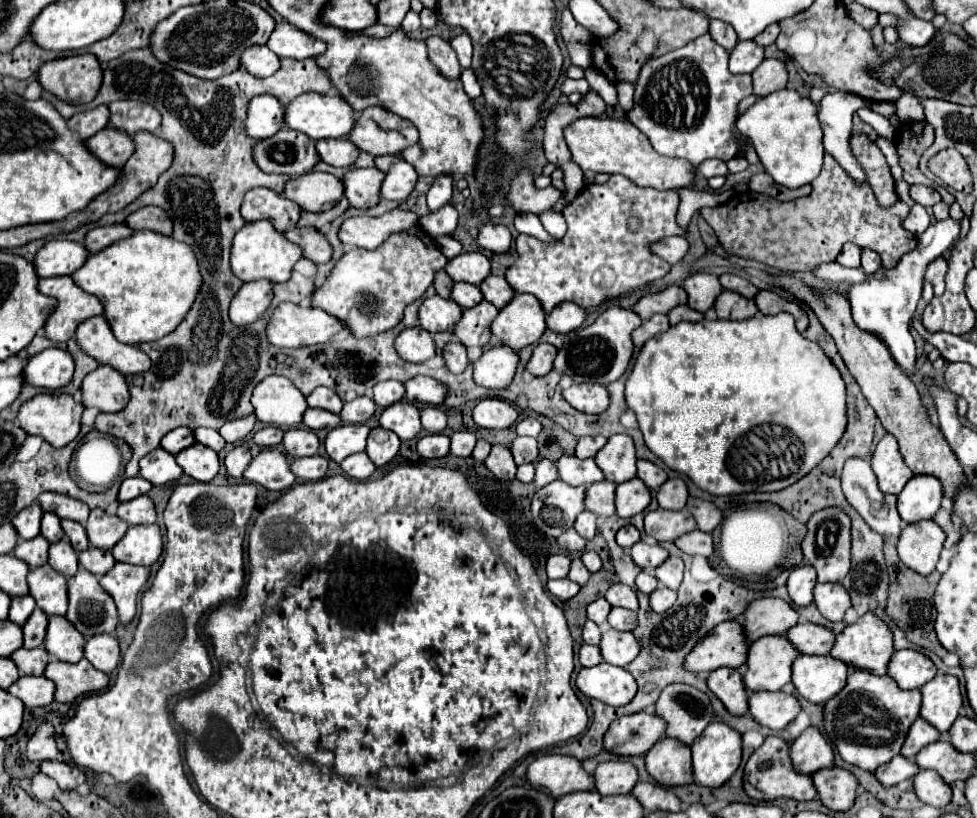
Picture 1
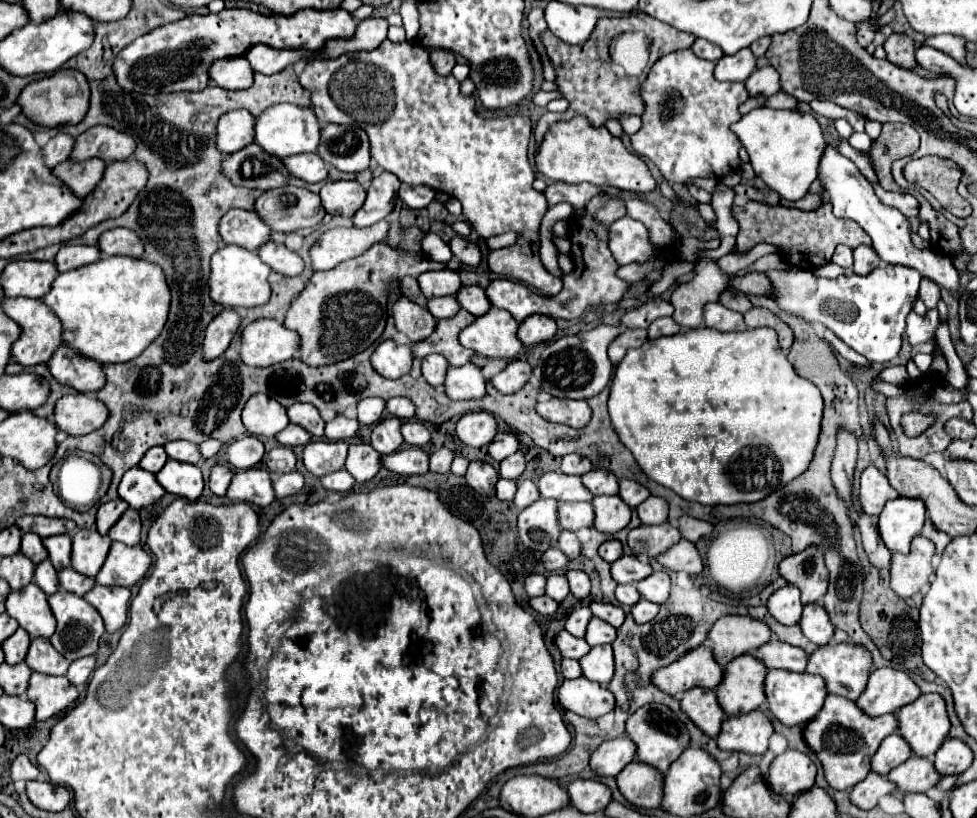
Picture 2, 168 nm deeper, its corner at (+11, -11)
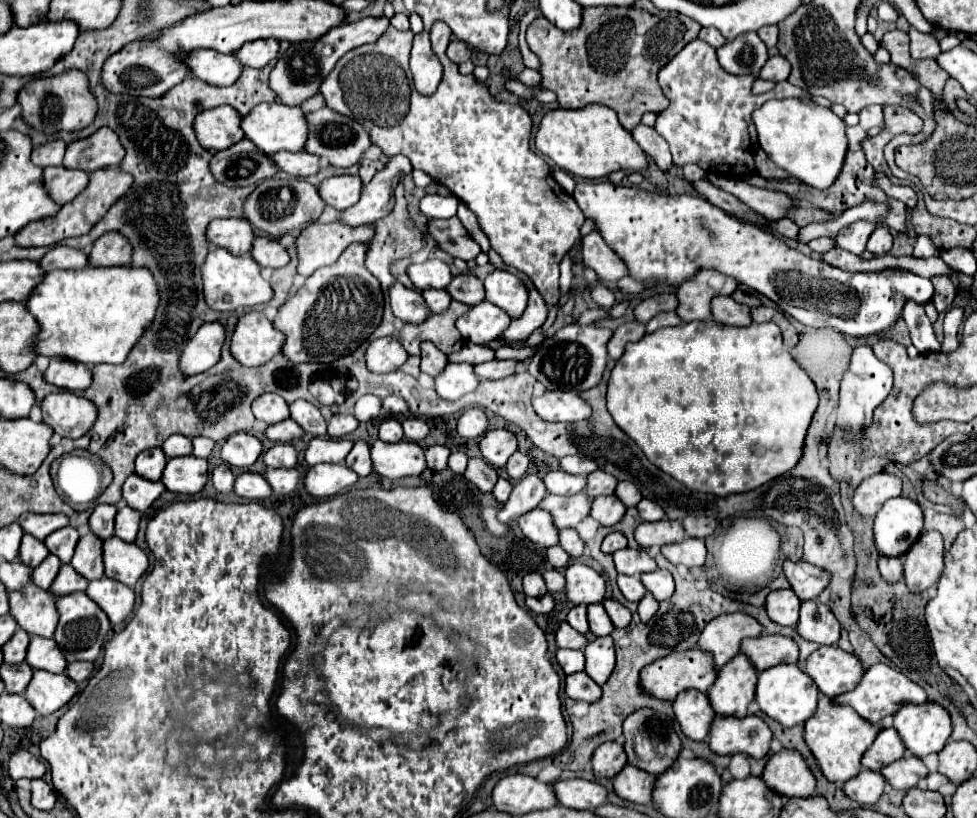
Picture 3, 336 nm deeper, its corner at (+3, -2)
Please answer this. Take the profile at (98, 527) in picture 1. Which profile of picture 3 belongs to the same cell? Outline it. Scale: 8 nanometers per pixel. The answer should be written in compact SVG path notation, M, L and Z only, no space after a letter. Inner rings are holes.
M87 533L79 539L75 547L75 555L71 559L71 567L85 577L87 581L95 581L103 577L103 541L93 533Z

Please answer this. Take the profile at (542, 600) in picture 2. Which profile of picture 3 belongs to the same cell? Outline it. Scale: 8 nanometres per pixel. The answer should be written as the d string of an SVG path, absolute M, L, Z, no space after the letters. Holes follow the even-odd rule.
M549 593L543 597L527 597L525 605L533 613L549 613L553 609L553 597Z

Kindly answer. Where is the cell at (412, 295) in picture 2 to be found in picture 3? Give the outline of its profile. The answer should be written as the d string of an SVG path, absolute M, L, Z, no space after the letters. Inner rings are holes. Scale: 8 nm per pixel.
M399 259L397 263L393 263L393 267L391 267L391 275L399 281L399 283L403 283L405 287L411 287L411 281L409 281L409 277L407 277L407 267L409 267L409 259Z

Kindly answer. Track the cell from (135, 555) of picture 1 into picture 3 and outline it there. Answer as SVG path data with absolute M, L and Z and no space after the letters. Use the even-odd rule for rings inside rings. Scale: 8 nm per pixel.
M113 535L103 541L103 565L105 577L133 587L147 571L149 559L135 543L125 543Z

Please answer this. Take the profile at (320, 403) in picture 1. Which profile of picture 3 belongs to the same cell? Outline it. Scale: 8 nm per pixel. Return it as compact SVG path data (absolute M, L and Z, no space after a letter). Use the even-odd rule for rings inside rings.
M295 401L289 405L291 419L311 437L325 437L327 435L327 425L321 415L321 411L311 405L309 401Z

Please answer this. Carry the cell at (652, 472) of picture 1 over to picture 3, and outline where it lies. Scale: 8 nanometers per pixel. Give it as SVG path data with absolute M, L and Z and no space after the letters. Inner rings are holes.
M619 481L617 489L615 489L615 495L617 495L617 499L621 499L621 503L625 507L635 507L643 499L639 489L629 481Z

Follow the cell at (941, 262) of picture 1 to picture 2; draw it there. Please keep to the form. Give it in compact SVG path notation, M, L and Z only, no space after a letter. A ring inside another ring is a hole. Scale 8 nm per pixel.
M921 278L921 288L919 288L919 298L925 302L927 308L935 308L937 300L941 296L941 288L929 280L929 278Z

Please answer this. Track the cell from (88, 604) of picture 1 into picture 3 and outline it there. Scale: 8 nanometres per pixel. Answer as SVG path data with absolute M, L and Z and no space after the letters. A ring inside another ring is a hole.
M71 593L55 601L55 607L59 611L59 625L55 629L53 639L57 641L59 649L63 651L65 659L71 661L95 661L99 657L99 651L105 643L107 631L111 629L111 623L107 615L99 609L95 601L87 597L87 593Z

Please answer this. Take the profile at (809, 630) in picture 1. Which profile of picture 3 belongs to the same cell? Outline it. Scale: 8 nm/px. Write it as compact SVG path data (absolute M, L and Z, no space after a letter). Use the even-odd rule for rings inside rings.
M759 635L755 639L743 639L741 653L757 671L765 671L781 663L797 663L799 657L797 643L783 635Z

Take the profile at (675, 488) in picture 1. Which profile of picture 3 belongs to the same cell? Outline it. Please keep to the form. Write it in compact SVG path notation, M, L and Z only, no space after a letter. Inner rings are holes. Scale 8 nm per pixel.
M641 499L637 505L637 511L643 521L661 521L665 517L665 511L651 499Z

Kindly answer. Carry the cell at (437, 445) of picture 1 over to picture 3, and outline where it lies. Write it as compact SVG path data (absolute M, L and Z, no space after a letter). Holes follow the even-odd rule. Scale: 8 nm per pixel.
M377 439L371 445L371 459L373 459L373 471L391 481L421 475L423 469L427 467L425 451L413 441L385 443Z

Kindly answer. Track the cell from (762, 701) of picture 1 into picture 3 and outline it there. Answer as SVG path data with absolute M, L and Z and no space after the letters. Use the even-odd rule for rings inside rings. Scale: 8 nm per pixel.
M755 715L739 717L715 717L709 729L709 749L717 755L743 753L753 759L761 759L769 753L771 731L763 719Z

